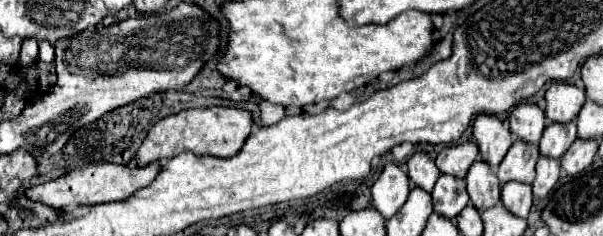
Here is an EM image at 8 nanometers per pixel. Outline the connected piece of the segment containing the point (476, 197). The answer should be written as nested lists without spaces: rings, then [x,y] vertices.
[[[481,158],[471,164],[467,172],[467,192],[471,196],[471,204],[483,212],[501,200],[501,182],[495,170]]]

